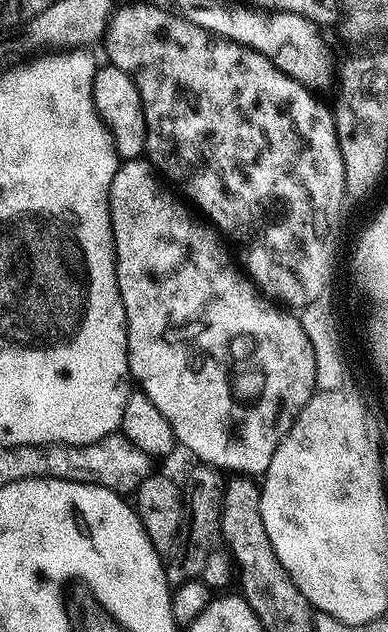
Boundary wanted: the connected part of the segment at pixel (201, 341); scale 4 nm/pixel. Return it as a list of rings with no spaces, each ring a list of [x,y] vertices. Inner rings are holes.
[[[125,160],[118,165],[115,180],[111,184],[111,192],[109,193],[109,215],[113,225],[113,250],[117,254],[119,296],[123,300],[123,308],[125,309],[129,373],[132,381],[136,385],[138,382],[141,385],[138,386],[140,393],[148,396],[151,404],[155,404],[155,408],[159,408],[159,412],[163,412],[163,416],[167,416],[167,424],[171,424],[178,443],[182,447],[186,446],[197,457],[194,459],[198,463],[212,466],[221,472],[233,470],[229,472],[236,472],[241,476],[264,475],[265,469],[271,464],[271,456],[275,456],[275,448],[283,440],[283,436],[288,430],[292,428],[293,422],[299,416],[299,412],[308,404],[315,393],[315,352],[312,350],[312,344],[305,335],[303,327],[301,327],[298,315],[266,298],[254,286],[253,279],[245,273],[240,265],[235,264],[234,255],[231,253],[230,247],[223,241],[222,235],[208,221],[198,217],[158,177],[148,161]]]

